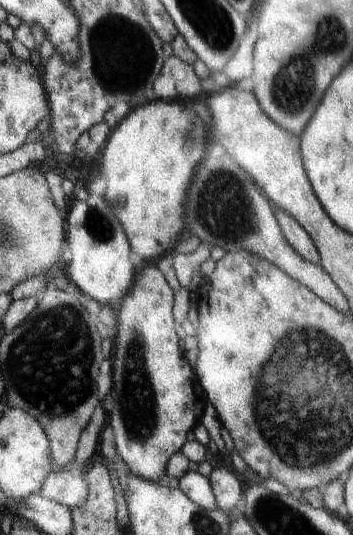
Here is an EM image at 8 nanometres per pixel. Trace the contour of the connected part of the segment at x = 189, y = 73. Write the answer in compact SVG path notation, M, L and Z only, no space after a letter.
M175 54L166 58L162 74L174 78L180 96L195 98L195 96L199 96L201 92L204 92L201 78L195 72L193 65Z

